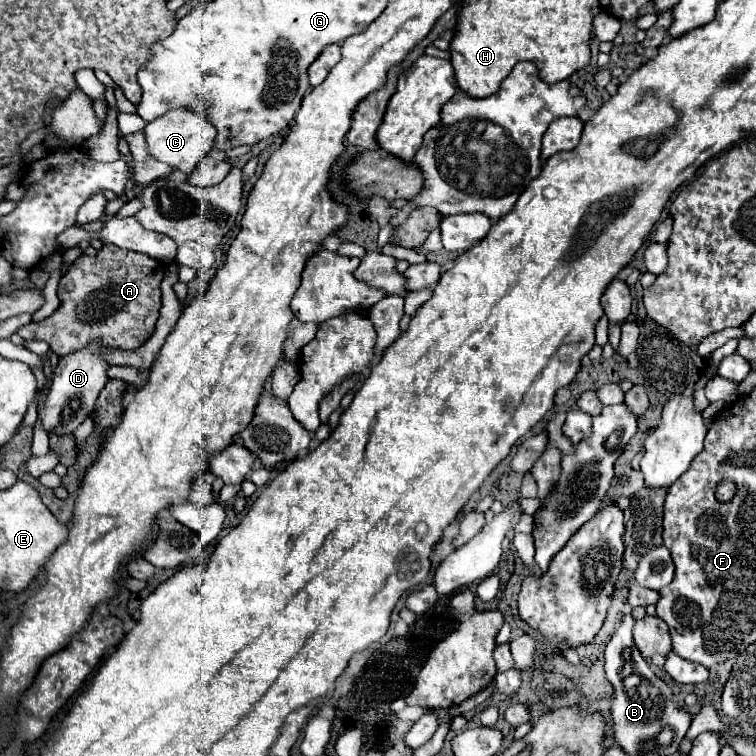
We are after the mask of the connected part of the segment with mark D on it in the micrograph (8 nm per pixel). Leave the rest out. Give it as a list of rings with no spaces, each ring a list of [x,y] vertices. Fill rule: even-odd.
[[[96,340],[96,342],[90,342],[86,348],[60,358],[54,370],[54,380],[46,396],[44,408],[38,414],[40,426],[46,432],[56,434],[56,436],[66,436],[72,430],[76,430],[84,422],[84,418],[94,410],[96,398],[108,382],[106,370],[110,364],[102,358],[102,352],[104,352],[104,346],[100,344],[100,340]]]

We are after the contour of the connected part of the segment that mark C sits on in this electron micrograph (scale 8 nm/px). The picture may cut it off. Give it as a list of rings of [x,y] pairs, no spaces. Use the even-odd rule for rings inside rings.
[[[178,108],[178,110],[170,110],[164,116],[148,122],[144,128],[144,136],[146,136],[148,152],[150,156],[154,156],[154,160],[164,162],[184,174],[192,174],[198,162],[212,150],[216,130],[204,116],[190,112],[186,108]]]

